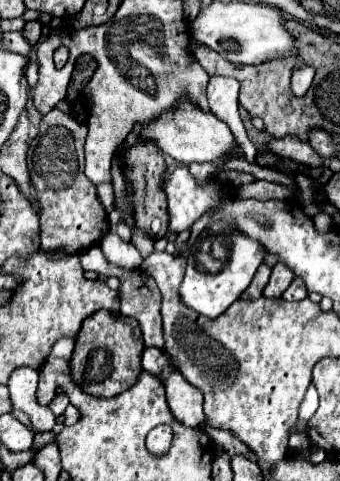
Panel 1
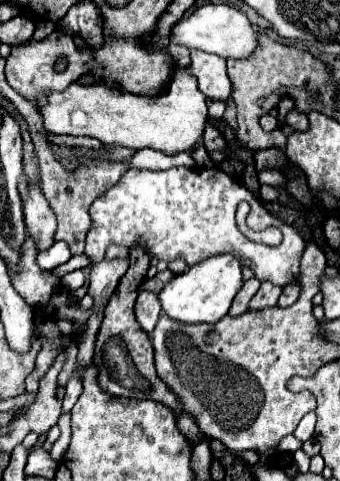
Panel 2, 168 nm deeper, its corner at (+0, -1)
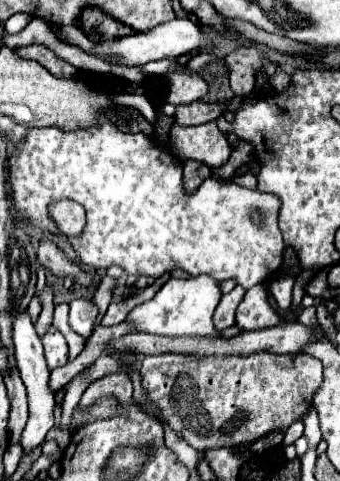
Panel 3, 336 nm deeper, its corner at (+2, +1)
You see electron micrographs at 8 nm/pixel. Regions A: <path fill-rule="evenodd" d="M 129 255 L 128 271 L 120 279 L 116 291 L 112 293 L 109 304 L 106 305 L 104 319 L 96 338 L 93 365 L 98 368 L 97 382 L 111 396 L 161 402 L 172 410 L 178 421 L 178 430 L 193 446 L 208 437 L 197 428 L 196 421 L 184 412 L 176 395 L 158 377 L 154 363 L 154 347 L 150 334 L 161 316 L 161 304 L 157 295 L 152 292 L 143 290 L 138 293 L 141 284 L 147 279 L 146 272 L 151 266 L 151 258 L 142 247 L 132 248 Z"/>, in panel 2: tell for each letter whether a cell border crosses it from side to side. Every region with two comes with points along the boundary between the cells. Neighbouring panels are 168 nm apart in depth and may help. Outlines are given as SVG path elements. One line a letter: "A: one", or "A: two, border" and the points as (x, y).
A: two, border (139, 293), (134, 304), (134, 315), (137, 323), (149, 335)

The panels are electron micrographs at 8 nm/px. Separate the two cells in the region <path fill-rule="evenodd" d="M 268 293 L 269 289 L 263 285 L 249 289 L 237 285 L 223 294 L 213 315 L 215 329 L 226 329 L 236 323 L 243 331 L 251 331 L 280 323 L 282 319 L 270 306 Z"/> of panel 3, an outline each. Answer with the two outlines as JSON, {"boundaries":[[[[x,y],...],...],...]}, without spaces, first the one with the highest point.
{"boundaries":[[[[237,285],[228,294],[222,295],[222,299],[213,315],[215,329],[222,330],[235,324],[238,306],[244,299],[245,294],[246,288]]],[[[263,285],[246,289],[244,299],[237,309],[235,322],[243,331],[269,328],[281,322],[277,310],[270,306],[268,293],[269,289]]]]}

